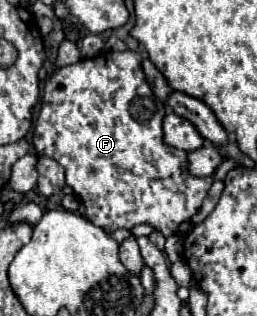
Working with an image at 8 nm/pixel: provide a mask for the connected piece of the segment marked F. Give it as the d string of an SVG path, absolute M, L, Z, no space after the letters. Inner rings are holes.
M109 50L109 52L103 52L95 58L79 60L77 64L63 66L45 82L43 104L41 104L41 112L39 112L35 130L33 130L33 150L35 150L37 156L53 158L65 168L65 184L71 186L73 192L81 198L81 202L87 208L87 218L91 222L95 222L95 226L101 226L109 232L115 232L119 228L131 230L137 224L149 224L155 230L159 230L163 236L171 236L179 228L181 222L189 220L201 208L201 202L205 200L205 196L207 196L207 192L213 184L213 176L195 178L189 172L189 166L187 166L187 152L185 150L175 150L175 148L171 148L163 142L163 118L165 118L165 104L159 102L159 98L155 98L155 94L151 92L151 88L145 80L145 74L143 74L143 68L141 68L141 54L133 52L133 50L125 50L125 52L111 52Z

